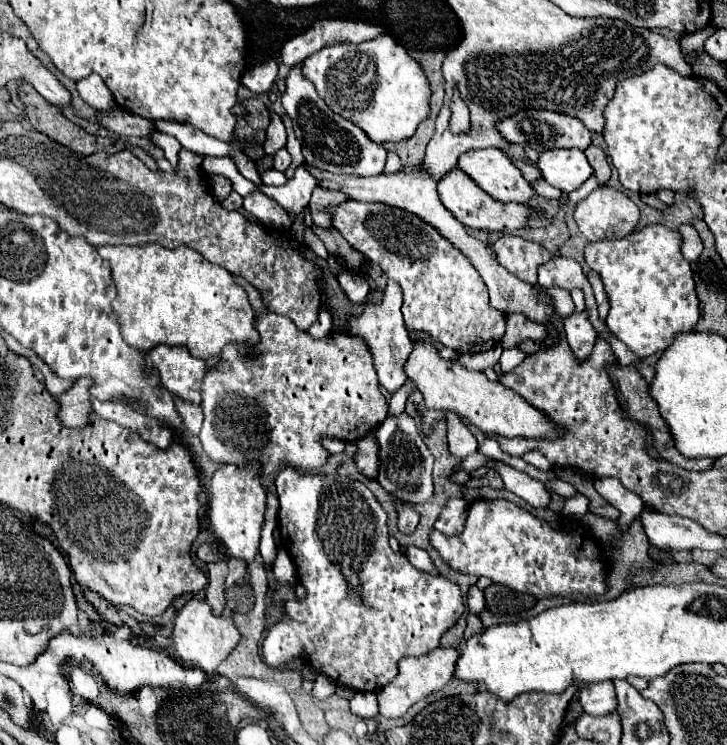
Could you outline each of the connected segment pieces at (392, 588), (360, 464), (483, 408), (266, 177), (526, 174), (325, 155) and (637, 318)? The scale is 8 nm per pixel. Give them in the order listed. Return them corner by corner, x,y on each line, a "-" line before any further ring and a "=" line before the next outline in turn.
287,468
277,474
275,488
281,502
279,530
283,546
295,562
299,582
307,588
307,594
301,600
285,602
283,618
269,628
263,644
269,666
277,668
301,658
311,670
329,676
339,686
373,692
397,676
397,664
403,656
431,652
439,646
441,634
465,612
459,586
443,576
413,568
403,552
391,550
387,514
365,484
339,474
303,474
=
371,432
369,436
363,436
361,440
355,440
357,452
353,456
355,466
359,472
363,472
367,478
377,480
379,476
379,444
377,444
377,436
375,432
=
413,340
413,352
405,362
405,376
423,394
425,406
433,410
451,410
469,420
483,432
495,432
501,436
525,436
525,438
553,438
557,434
555,424
539,410
529,406
517,392
505,388
499,382
491,382
483,372
467,370
459,362
445,360
437,348
423,340
=
275,169
261,173
261,180
263,184
271,186
281,186
287,183
284,172
279,172
=
513,160
513,164
521,170
521,174
523,174
523,178
533,186
537,180
541,180
543,176
541,176
541,170
537,168
537,166
533,166
533,164
529,164
529,162
525,162
525,160
=
299,66
291,68
291,74
287,76
287,90
281,96
281,104
293,122
295,136
301,142
303,158
309,164
333,174
377,176
383,172
387,150
381,144
371,142
361,128
329,110
315,92
315,86
301,74
=
662,224
646,226
641,232
633,232
625,238
591,242
585,246
585,260
589,268
601,276
611,304
605,322
609,324
609,330
621,342
625,342
629,350
639,358
647,358
651,354
661,352
661,348
667,348
677,332
693,330
699,320
699,300
695,292
694,277
689,270
689,262
681,256
679,248
681,248
679,232
669,230

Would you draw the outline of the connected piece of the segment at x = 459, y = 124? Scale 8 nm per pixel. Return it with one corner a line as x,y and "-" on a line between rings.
453,90
453,98
451,98
449,130
453,134
465,134
465,132
469,132
469,108
461,100
461,96
457,96
457,90

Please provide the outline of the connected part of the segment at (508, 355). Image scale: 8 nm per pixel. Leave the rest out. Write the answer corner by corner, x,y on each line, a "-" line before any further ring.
519,348
504,349
499,364
503,372
509,372
511,368
515,368
524,360
525,354

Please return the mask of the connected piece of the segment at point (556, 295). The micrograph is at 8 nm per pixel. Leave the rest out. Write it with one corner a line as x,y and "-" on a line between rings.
547,288
549,296
553,296
553,308
557,308
557,312
561,312
561,318
571,316
573,314
573,300
569,296
567,290
563,288

